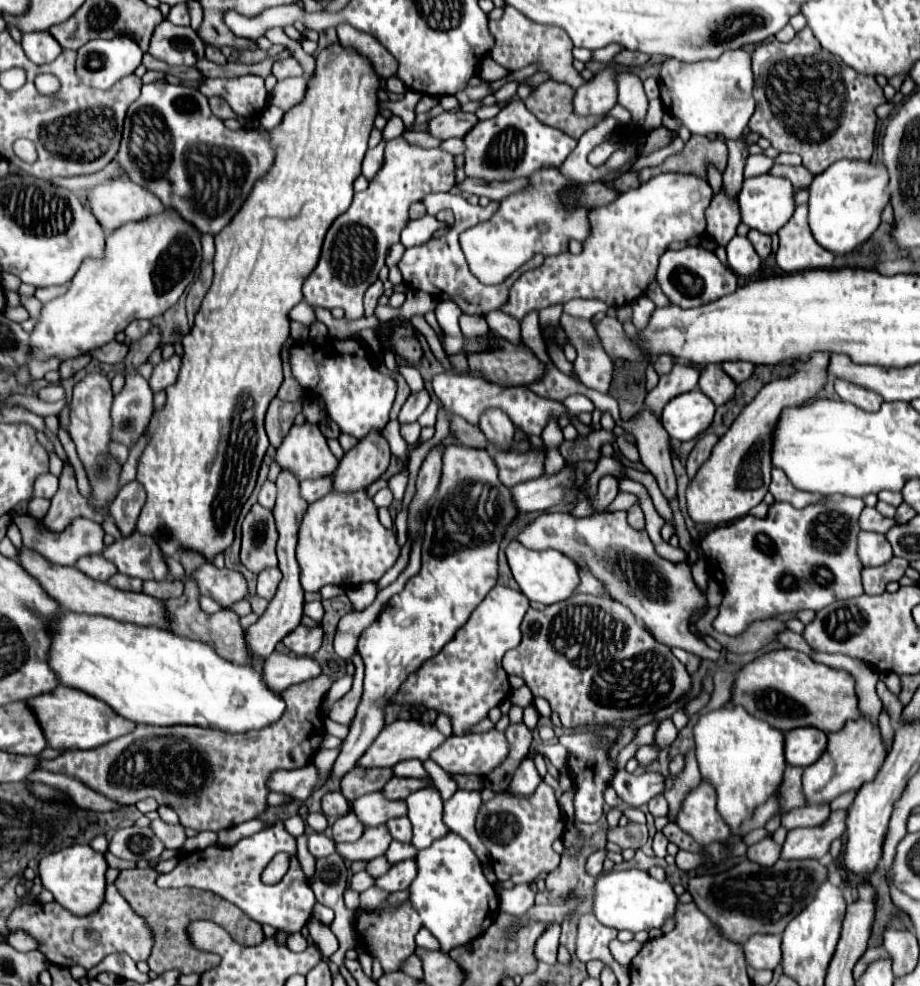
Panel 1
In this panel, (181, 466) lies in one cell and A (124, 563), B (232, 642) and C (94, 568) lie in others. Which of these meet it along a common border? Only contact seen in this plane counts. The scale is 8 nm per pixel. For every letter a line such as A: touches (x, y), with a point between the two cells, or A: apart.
A: touches (154, 541)
B: touches (191, 549)
C: apart

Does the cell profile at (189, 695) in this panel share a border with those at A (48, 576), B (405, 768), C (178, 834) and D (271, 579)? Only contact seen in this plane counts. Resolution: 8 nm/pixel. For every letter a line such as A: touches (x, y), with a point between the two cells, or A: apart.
A: touches (114, 618)
B: apart
C: apart
D: apart

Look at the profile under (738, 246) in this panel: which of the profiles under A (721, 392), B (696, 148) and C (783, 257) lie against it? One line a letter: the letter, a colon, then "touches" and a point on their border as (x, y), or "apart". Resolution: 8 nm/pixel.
A: apart
B: apart
C: apart

